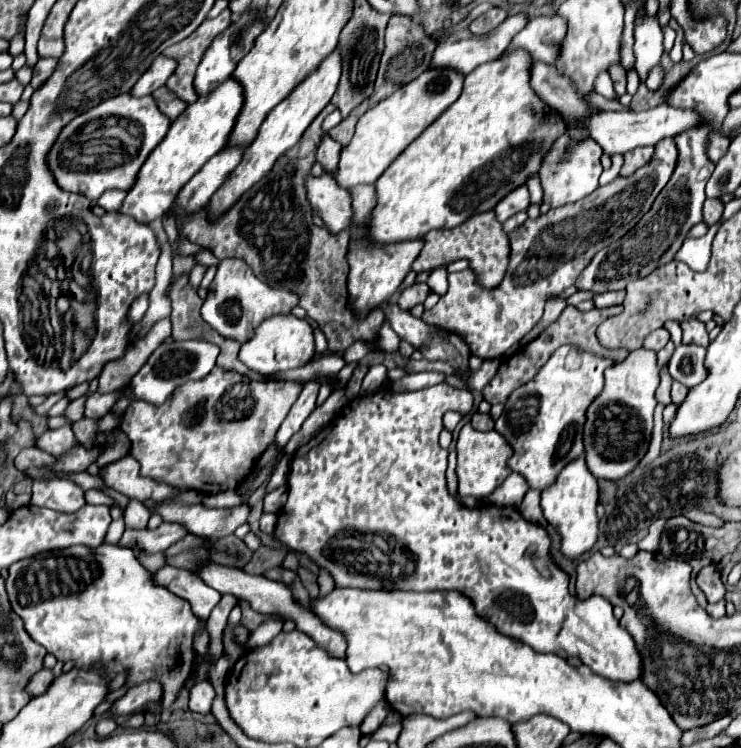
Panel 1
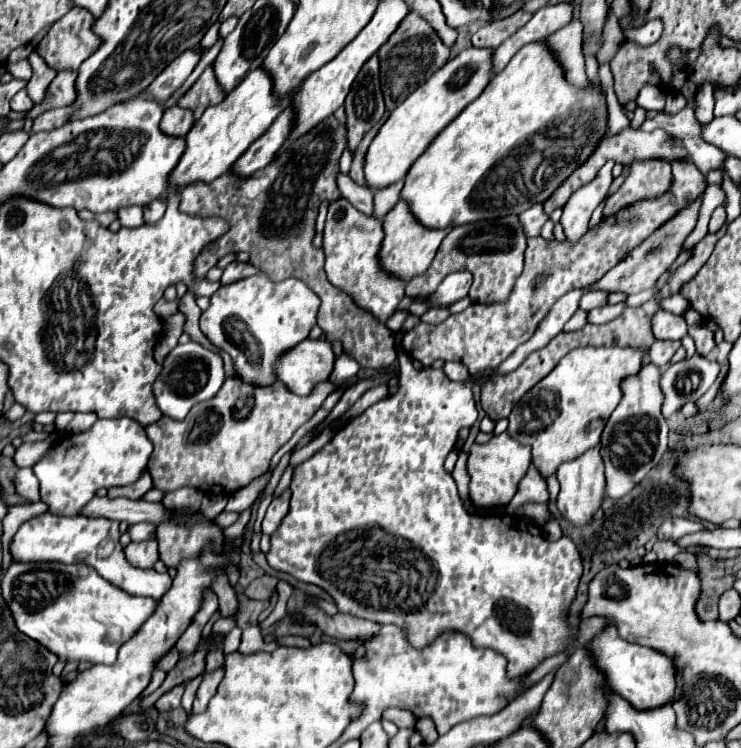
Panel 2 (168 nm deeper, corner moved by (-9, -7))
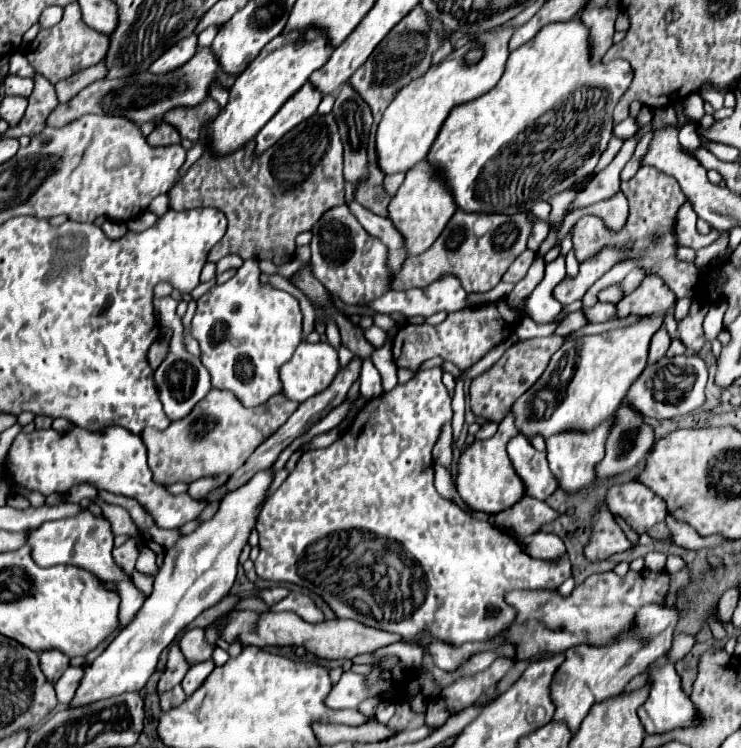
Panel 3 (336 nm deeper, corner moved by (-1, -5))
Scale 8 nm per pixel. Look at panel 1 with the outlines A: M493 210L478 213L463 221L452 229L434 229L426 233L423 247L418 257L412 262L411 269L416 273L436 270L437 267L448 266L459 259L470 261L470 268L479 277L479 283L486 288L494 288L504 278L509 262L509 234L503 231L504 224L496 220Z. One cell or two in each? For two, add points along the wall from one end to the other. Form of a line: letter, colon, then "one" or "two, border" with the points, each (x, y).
A: one

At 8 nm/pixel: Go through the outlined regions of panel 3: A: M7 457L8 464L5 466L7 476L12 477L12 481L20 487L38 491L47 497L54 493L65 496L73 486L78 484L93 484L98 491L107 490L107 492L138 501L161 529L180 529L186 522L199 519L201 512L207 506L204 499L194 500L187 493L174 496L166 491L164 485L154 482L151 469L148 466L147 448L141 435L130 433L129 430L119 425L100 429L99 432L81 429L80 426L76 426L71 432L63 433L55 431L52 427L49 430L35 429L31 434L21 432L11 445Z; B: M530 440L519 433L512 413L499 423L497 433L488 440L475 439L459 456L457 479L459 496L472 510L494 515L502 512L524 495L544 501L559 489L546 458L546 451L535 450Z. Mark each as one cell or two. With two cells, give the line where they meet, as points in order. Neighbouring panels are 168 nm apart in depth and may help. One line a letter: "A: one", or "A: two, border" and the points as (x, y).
A: one
B: two, border (519, 433), (505, 448), (512, 467), (522, 482), (523, 491), (526, 494)

